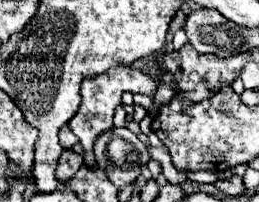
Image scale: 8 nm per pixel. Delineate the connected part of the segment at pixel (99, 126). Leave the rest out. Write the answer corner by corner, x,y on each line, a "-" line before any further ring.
123,65
113,67
105,75
83,81
83,85
81,85
83,103
81,103
79,111
75,113
75,117
69,121
69,127
79,137
79,143
83,145
83,151
85,151
83,159
85,159
87,167
97,167
97,161
95,161
95,155
93,155
93,145
95,145
95,141
97,141
97,137
101,133
105,133
105,131
109,131
113,127
113,115
115,115
117,105
121,103
121,93
125,93
125,91
153,95
155,93
155,81
151,77
147,77
145,73
141,73
139,69
123,67

